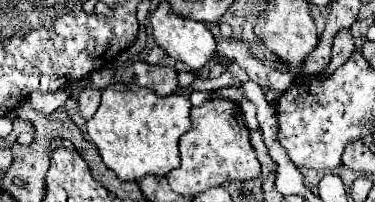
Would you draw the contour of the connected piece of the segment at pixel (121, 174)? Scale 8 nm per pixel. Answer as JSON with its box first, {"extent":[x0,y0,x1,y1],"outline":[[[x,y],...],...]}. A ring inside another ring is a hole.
{"extent":[87,84,191,182],"outline":[[[115,84],[115,86],[107,86],[103,90],[101,106],[97,108],[91,122],[87,122],[87,134],[89,134],[91,142],[97,146],[105,166],[111,168],[119,180],[135,180],[137,182],[139,178],[143,178],[147,174],[167,176],[171,170],[175,170],[179,166],[177,144],[179,144],[179,138],[191,126],[189,110],[191,110],[191,102],[189,102],[189,96],[185,96],[185,94],[173,92],[169,96],[157,96],[157,94],[151,94],[151,90]]]}

